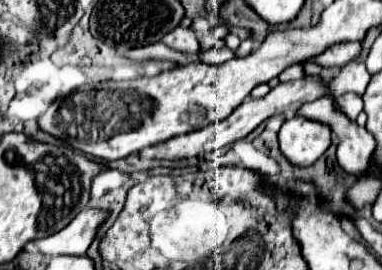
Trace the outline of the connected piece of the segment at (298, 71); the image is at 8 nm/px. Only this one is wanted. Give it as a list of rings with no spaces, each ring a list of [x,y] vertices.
[[[292,64],[288,66],[280,76],[280,82],[290,82],[290,80],[298,80],[298,78],[304,78],[304,72],[302,72],[302,64]]]

